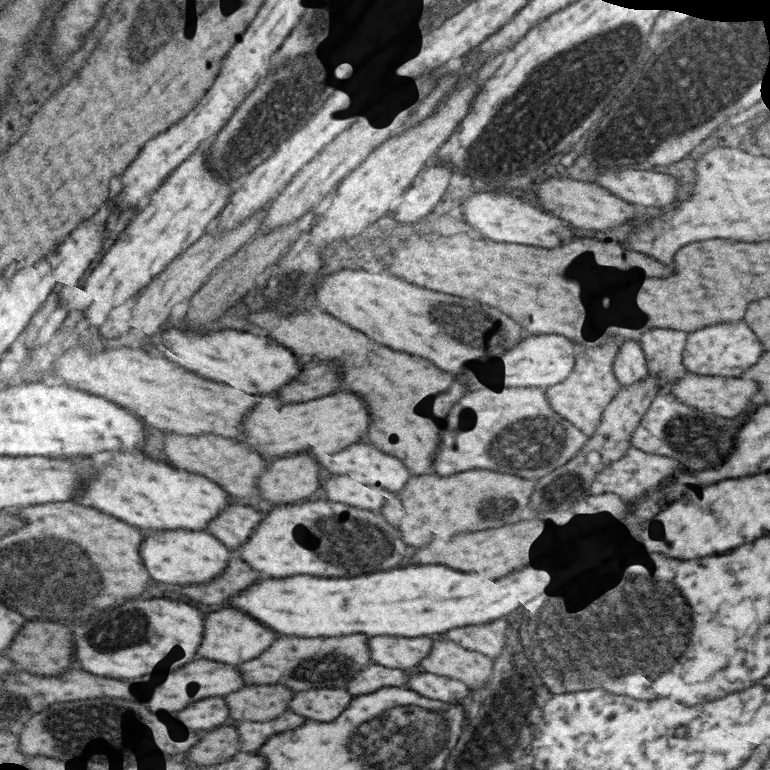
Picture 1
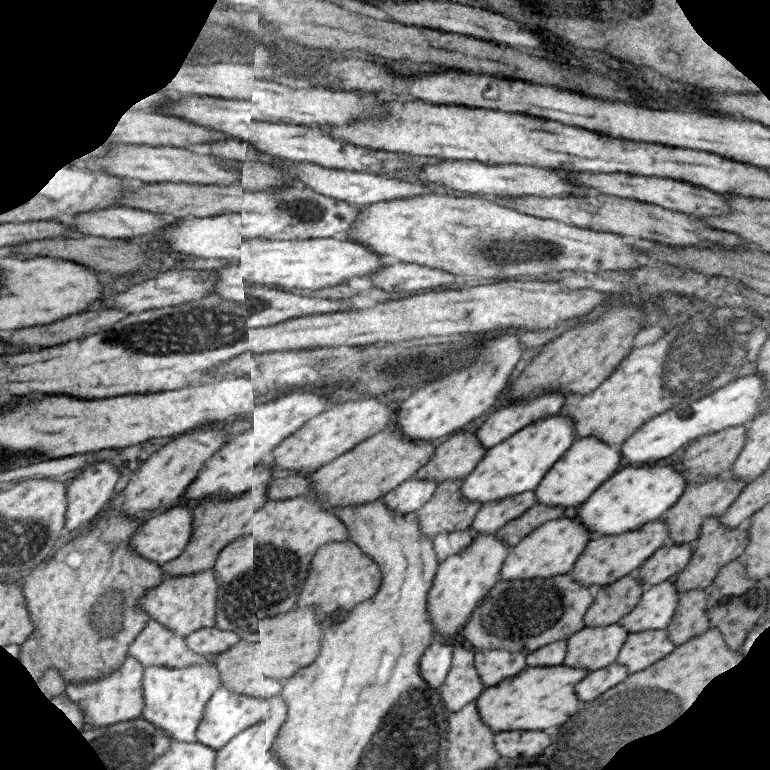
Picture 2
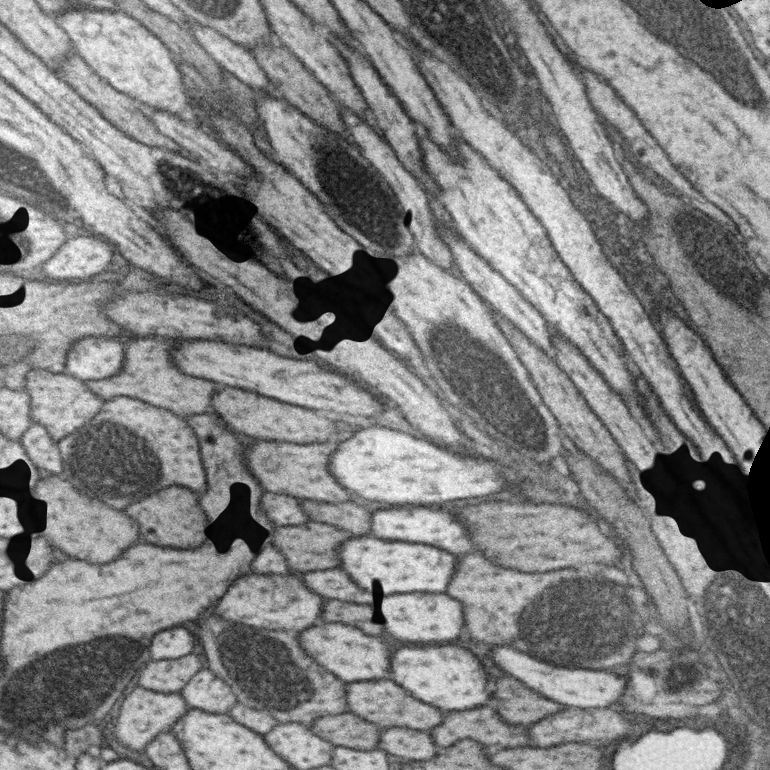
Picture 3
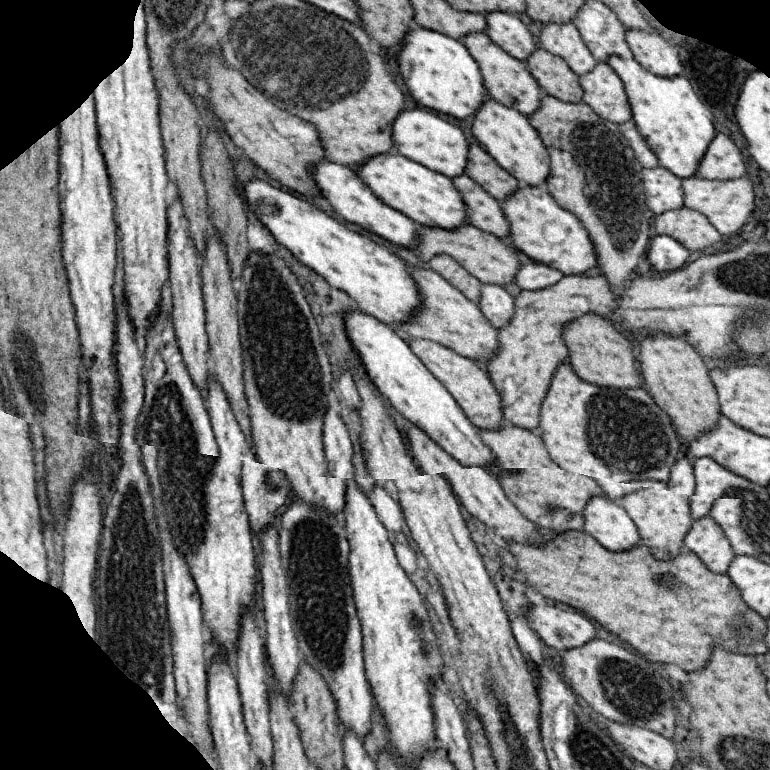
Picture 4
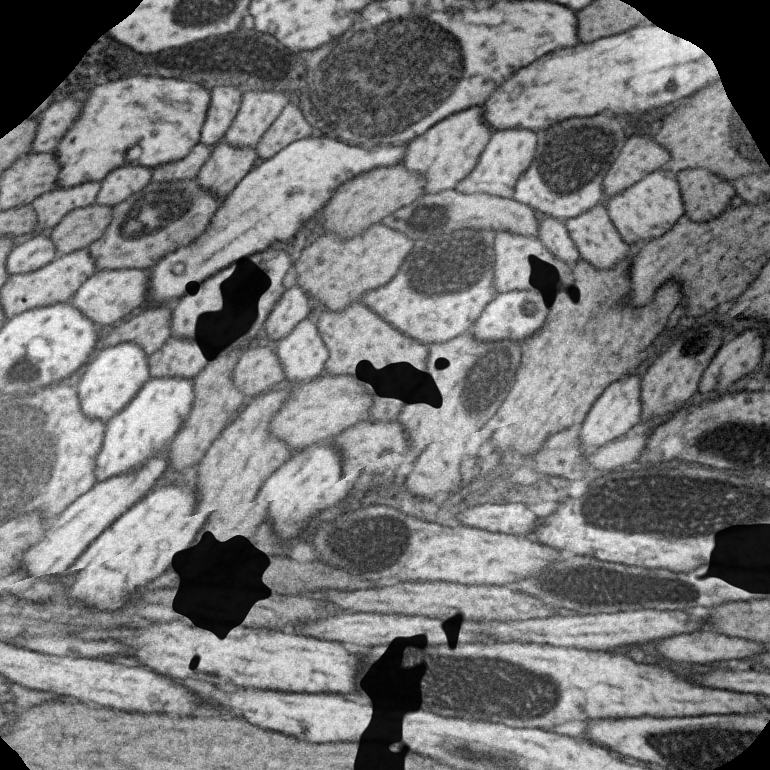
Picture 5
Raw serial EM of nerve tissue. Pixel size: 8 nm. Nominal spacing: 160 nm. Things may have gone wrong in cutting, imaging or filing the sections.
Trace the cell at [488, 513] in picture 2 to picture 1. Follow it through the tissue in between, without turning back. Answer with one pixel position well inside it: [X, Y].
[234, 526]

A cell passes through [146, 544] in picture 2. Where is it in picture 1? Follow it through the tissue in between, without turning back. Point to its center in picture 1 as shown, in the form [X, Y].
[542, 361]

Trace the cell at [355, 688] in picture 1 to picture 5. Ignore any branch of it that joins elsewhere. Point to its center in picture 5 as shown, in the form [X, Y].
[187, 168]

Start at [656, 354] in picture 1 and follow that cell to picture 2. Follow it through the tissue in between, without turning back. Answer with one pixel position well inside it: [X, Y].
[155, 644]

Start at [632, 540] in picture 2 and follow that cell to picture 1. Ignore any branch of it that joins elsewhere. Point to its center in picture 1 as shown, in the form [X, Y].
[169, 693]

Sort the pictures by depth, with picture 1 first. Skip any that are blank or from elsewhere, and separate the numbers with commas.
1, 5, 4, 3, 2

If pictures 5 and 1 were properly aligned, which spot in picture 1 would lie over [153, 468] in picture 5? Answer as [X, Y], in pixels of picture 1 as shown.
[172, 475]

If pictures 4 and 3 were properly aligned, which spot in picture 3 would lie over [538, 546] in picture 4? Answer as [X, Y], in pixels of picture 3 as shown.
[165, 311]

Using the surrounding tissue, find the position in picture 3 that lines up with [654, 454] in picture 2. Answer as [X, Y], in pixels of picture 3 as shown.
[461, 658]

